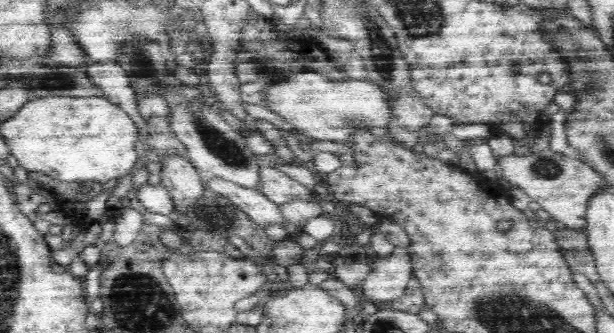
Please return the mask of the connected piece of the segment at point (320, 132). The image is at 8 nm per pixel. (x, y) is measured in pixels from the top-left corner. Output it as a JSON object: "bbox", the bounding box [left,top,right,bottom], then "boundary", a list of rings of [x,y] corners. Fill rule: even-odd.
{"bbox":[267,72,394,143],"boundary":[[[313,72],[286,78],[283,83],[273,85],[267,89],[269,93],[269,107],[291,125],[295,125],[301,133],[309,135],[312,140],[329,140],[342,143],[352,136],[353,127],[368,127],[373,134],[380,136],[389,131],[394,120],[389,104],[388,93],[379,85],[369,80],[343,84],[331,83],[329,80]]]}

